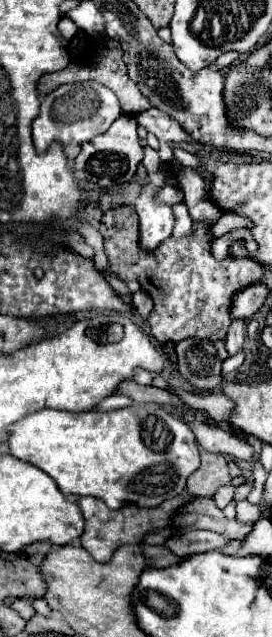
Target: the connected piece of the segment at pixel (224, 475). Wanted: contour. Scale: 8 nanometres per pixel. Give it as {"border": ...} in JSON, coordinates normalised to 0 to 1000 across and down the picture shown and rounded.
{"border":[[[739,706],[739,732],[717,744],[695,747],[688,772],[710,782],[717,779],[783,782],[790,772],[813,763],[849,760],[849,754],[857,750],[849,750],[849,741],[842,741],[842,732],[835,732],[835,716]]]}

